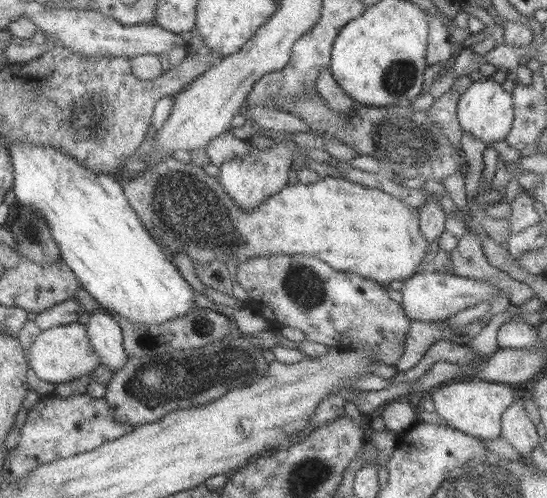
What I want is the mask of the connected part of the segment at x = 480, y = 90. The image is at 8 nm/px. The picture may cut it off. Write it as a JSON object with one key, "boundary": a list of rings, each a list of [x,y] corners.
{"boundary":[[[483,77],[474,81],[461,94],[457,106],[457,117],[464,133],[471,133],[473,137],[483,140],[488,146],[494,141],[506,139],[514,123],[514,105],[512,93],[508,93],[501,83],[491,77]]]}

